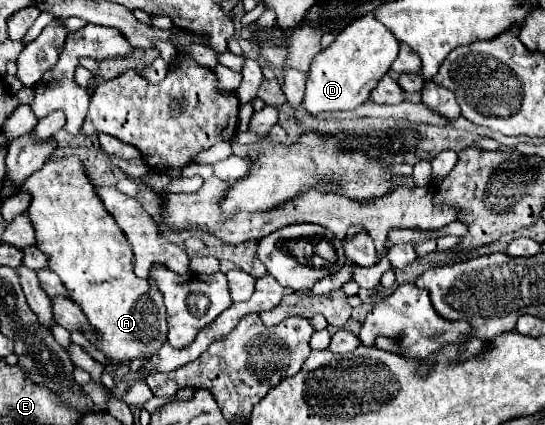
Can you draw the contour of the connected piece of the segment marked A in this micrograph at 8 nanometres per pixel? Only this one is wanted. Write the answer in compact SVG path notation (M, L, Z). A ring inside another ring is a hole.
M62 159L62 161L46 161L46 165L32 173L20 189L32 193L32 203L28 207L28 215L36 229L38 249L48 257L50 269L60 275L62 285L68 291L68 297L76 301L90 325L90 331L82 331L84 337L108 357L110 363L130 363L138 357L144 357L144 363L150 361L154 353L166 343L168 323L164 309L164 295L154 289L146 279L134 275L134 255L132 249L116 225L112 215L104 209L102 201L96 197L94 187L90 185L84 167L78 159Z

